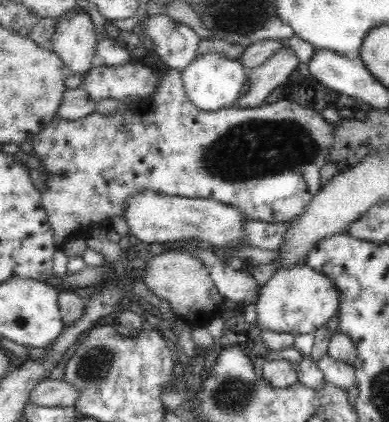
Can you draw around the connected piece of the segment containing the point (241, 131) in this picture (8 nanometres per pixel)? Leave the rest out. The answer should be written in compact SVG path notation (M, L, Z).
M169 68L162 76L158 89L151 96L131 104L129 109L125 109L123 112L117 111L107 116L91 113L86 117L75 120L65 120L55 114L53 120L39 134L36 134L31 141L33 148L31 160L37 164L39 170L41 169L43 172L43 176L47 178L47 190L42 194L43 207L45 207L45 211L49 215L48 221L51 223L51 229L55 231L55 245L61 248L72 235L86 240L91 226L89 222L97 222L102 228L105 228L102 225L105 220L124 214L122 205L130 195L138 192L138 190L145 189L155 190L155 193L167 194L173 197L215 200L235 208L238 212L242 212L247 219L269 223L292 221L303 214L312 199L323 188L323 185L321 185L321 170L329 162L330 150L335 142L335 137L333 124L325 121L321 111L315 111L315 109L302 106L295 101L278 100L274 103L263 104L260 107L240 109L225 107L215 112L201 111L185 95L180 71Z

